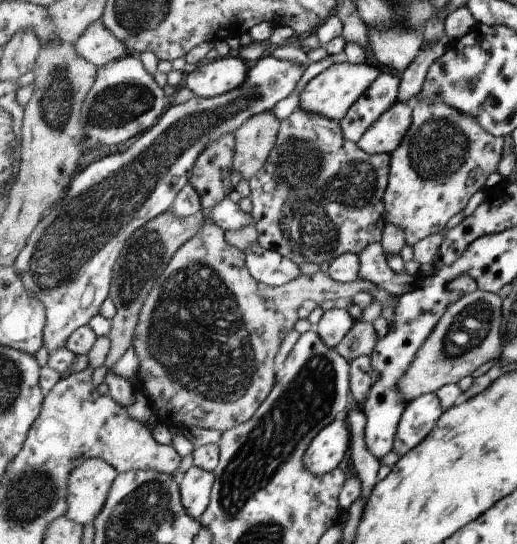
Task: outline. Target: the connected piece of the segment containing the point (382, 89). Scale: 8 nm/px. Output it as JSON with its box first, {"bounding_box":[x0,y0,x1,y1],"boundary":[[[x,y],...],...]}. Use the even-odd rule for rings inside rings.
{"bounding_box":[341,73,401,143],"boundary":[[[382,73],[370,89],[348,111],[341,121],[346,139],[359,143],[362,136],[392,107],[400,97],[401,77]]]}

